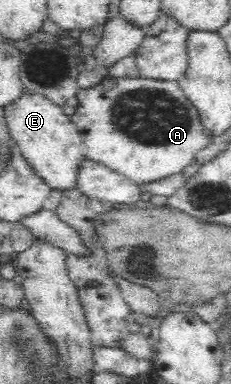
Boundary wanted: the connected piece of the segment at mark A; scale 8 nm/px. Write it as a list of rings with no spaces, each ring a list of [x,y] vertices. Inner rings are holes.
[[[135,76],[134,78],[110,78],[105,77],[100,84],[88,89],[79,89],[76,92],[78,104],[75,107],[73,114],[73,121],[78,130],[81,132],[81,137],[86,146],[85,156],[95,162],[103,164],[107,168],[110,168],[113,172],[123,175],[128,178],[134,184],[142,184],[142,182],[152,182],[154,180],[160,180],[164,176],[170,176],[174,174],[182,173],[182,170],[186,166],[195,161],[195,155],[197,152],[204,148],[209,142],[208,132],[205,132],[201,128],[199,123],[199,116],[196,107],[181,93],[177,81],[161,81],[154,79],[145,79]]]

